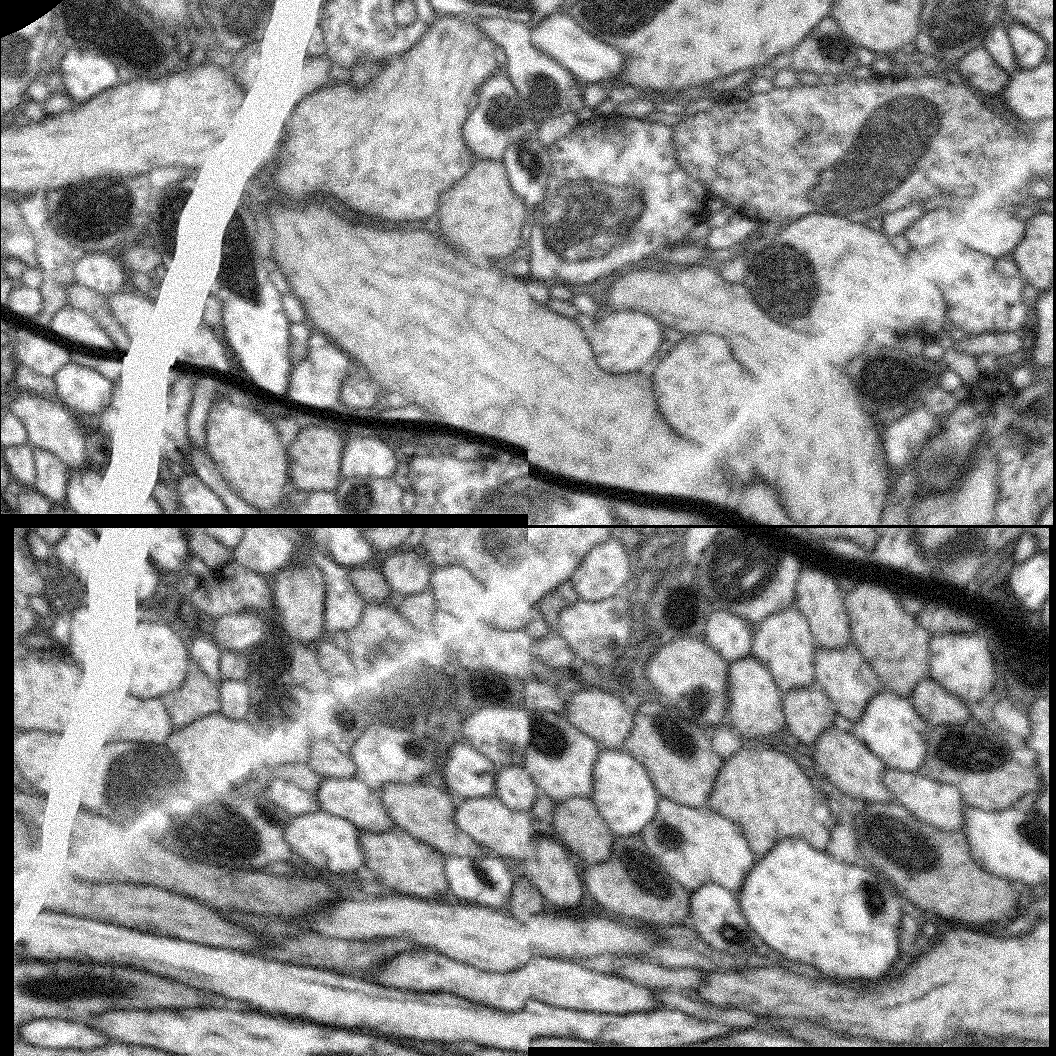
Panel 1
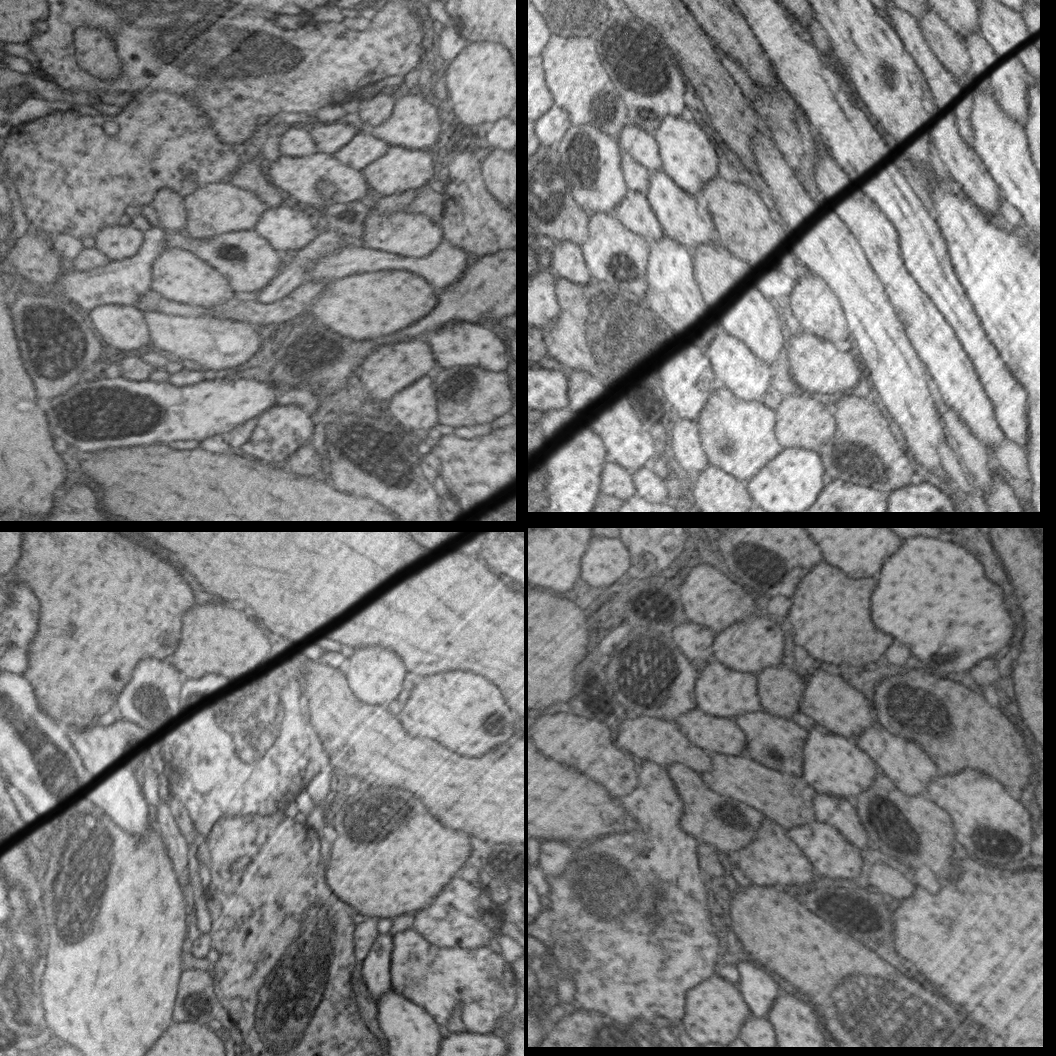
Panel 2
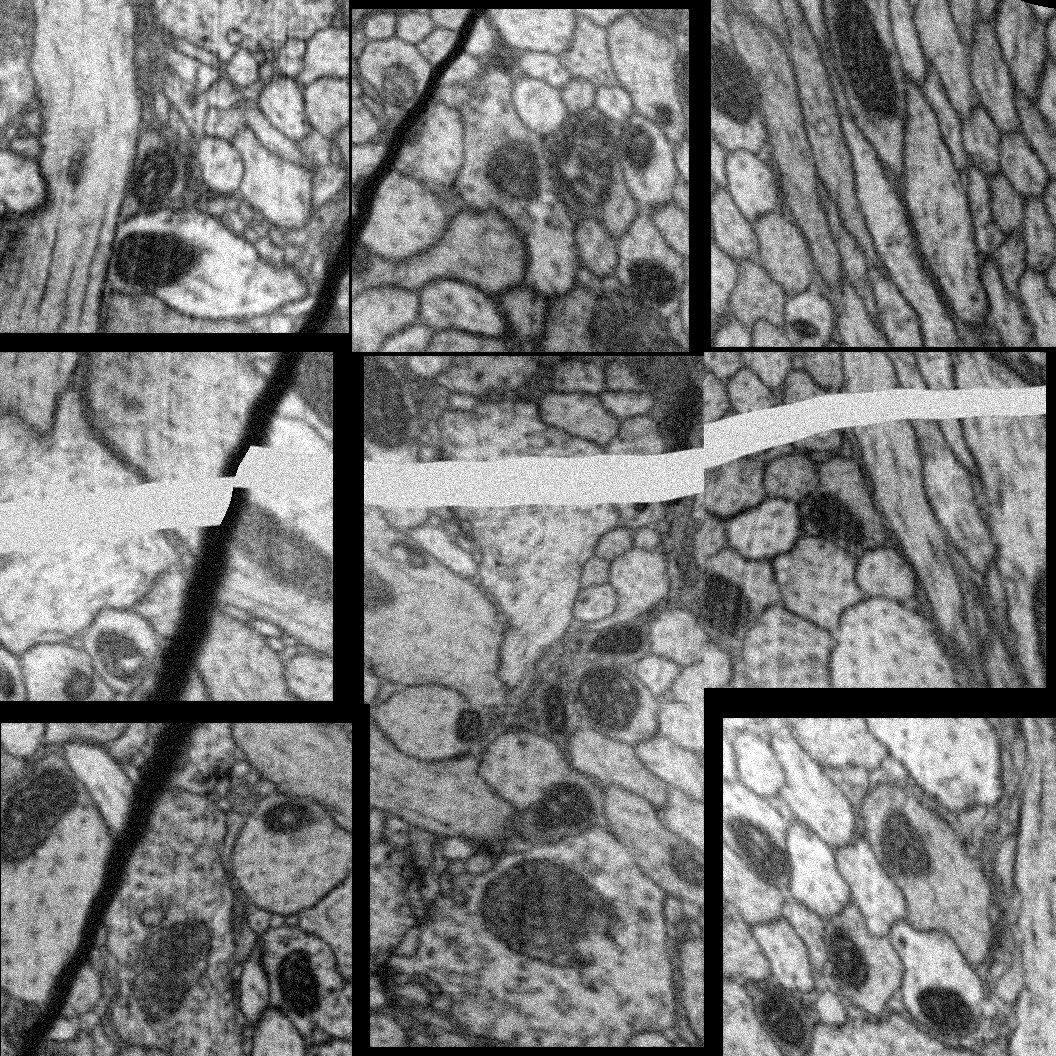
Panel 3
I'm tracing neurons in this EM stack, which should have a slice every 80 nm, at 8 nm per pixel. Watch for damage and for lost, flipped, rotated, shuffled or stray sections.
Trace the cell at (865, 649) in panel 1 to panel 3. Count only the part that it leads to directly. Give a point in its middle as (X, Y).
(698, 825)

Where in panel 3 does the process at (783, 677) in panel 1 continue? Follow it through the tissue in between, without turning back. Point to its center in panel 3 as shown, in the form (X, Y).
(686, 719)

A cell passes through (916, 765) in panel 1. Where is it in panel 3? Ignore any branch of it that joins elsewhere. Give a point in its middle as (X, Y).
(816, 881)

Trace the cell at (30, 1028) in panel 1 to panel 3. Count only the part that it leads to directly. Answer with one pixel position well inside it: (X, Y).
(907, 46)

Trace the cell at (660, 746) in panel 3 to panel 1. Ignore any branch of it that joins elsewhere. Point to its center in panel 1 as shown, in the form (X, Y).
(827, 617)

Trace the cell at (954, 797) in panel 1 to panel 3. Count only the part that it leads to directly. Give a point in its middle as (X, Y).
(878, 900)

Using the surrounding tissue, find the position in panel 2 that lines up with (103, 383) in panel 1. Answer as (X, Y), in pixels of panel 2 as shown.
(288, 247)

